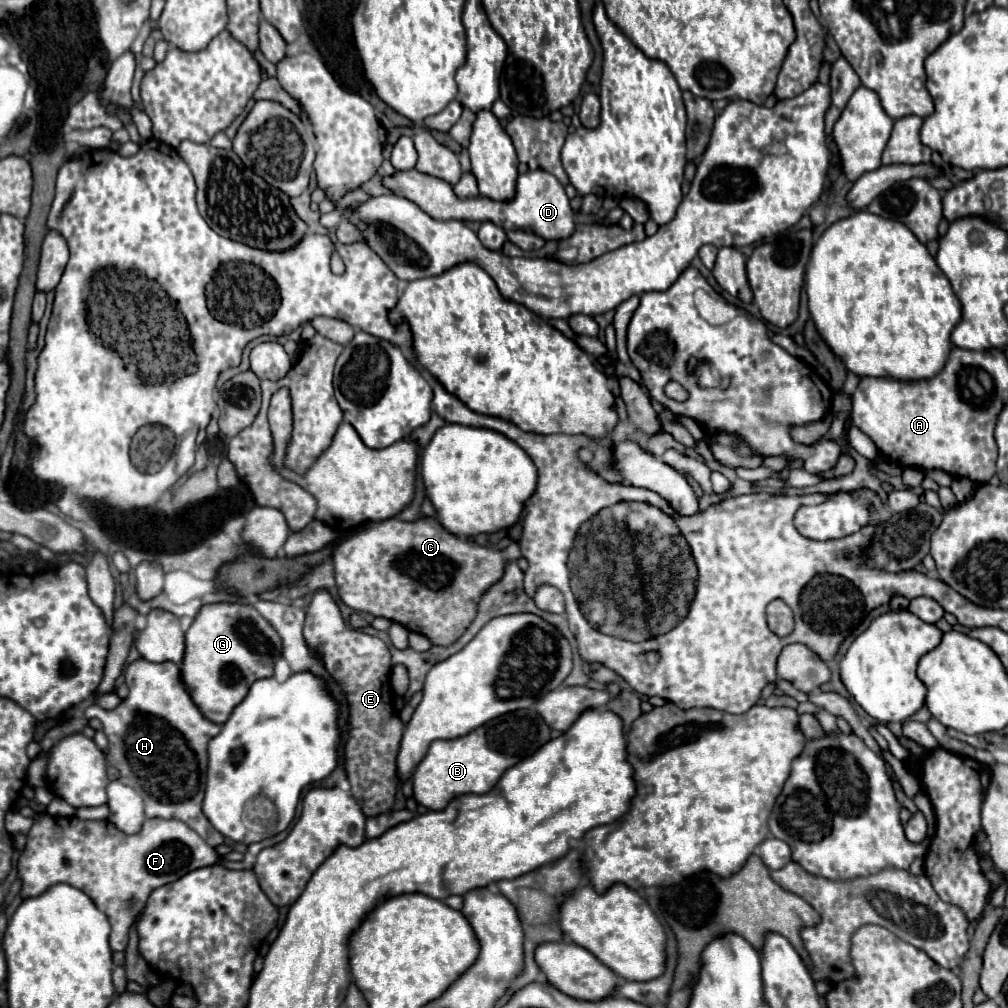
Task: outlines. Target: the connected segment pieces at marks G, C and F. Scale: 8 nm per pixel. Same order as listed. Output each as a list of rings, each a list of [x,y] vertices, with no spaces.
[[[208,604],[202,606],[186,632],[186,654],[182,660],[182,680],[200,712],[224,724],[232,710],[246,698],[250,686],[274,672],[272,642],[268,640],[268,622],[246,604]]]
[[[388,518],[370,522],[364,530],[344,538],[324,522],[312,520],[304,530],[288,536],[284,552],[292,558],[324,546],[332,546],[338,592],[344,604],[358,612],[394,620],[410,632],[428,636],[436,646],[450,646],[464,634],[478,612],[482,594],[504,576],[508,562],[522,556],[516,542],[504,550],[480,546],[452,536],[436,518],[418,518],[414,522]]]
[[[36,812],[34,824],[26,834],[26,846],[18,856],[16,868],[18,868],[18,878],[22,880],[22,898],[32,898],[44,892],[44,888],[50,888],[52,884],[66,882],[74,888],[80,888],[86,892],[92,902],[96,904],[98,910],[102,910],[112,926],[110,932],[110,948],[112,950],[124,950],[128,944],[128,932],[132,924],[136,922],[138,914],[144,910],[146,900],[150,894],[170,882],[176,882],[184,874],[212,866],[220,860],[214,848],[210,848],[192,828],[188,828],[180,820],[164,820],[164,818],[152,818],[146,820],[142,830],[138,834],[124,834],[120,832],[112,822],[108,820],[80,820],[76,816],[52,816],[48,812]]]

